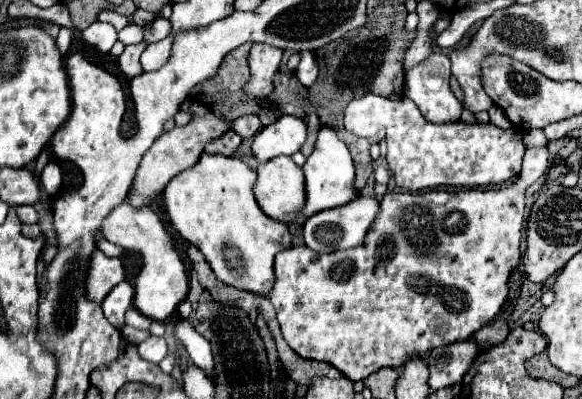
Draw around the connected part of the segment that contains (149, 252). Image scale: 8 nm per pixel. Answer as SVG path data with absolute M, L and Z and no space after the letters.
M128 200L118 204L104 220L100 226L100 232L106 240L142 254L144 266L136 278L136 298L134 306L148 318L152 320L166 320L176 306L185 300L188 294L188 277L185 273L184 264L172 244L172 238L168 236L164 224L156 216L156 212L150 206L132 206Z

